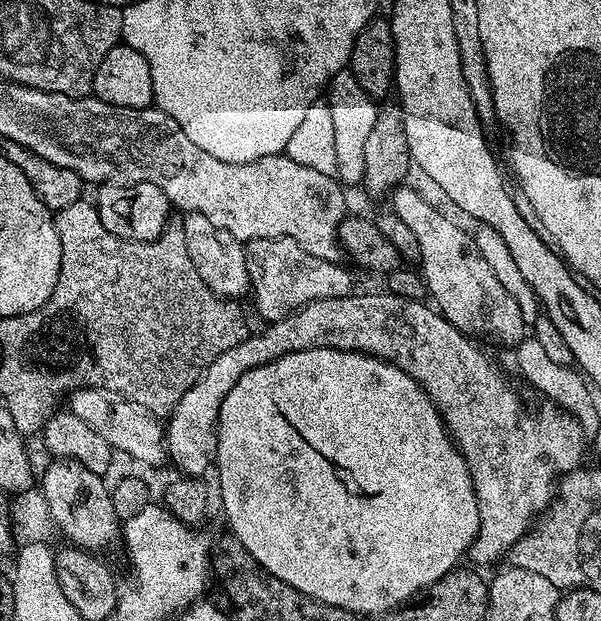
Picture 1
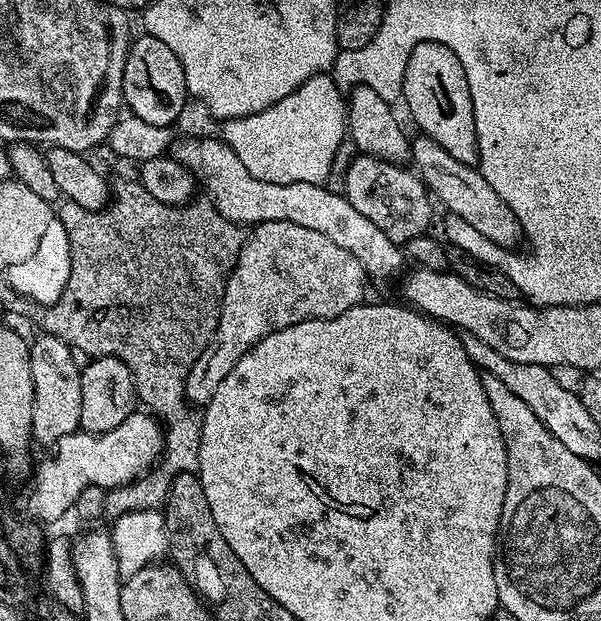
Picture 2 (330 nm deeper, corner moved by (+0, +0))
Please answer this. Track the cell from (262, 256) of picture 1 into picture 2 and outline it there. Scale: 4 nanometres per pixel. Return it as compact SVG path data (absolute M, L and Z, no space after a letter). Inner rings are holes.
M277 220L255 225L247 233L238 262L224 283L220 321L212 340L194 366L190 366L184 383L185 400L192 406L208 404L222 378L226 378L262 338L298 322L346 314L346 310L365 299L364 283L369 280L362 262L358 262L350 250L342 250L342 246L330 242L330 238L318 234L318 230L306 230L306 226Z

